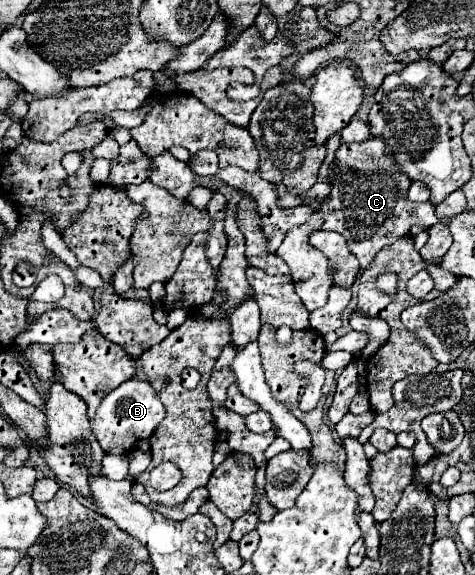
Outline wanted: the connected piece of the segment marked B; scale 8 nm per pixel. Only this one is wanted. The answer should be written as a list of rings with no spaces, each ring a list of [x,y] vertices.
[[[130,378],[102,400],[92,420],[92,430],[106,454],[128,454],[134,450],[138,440],[152,436],[162,418],[164,418],[164,406],[160,404],[154,388],[146,380]]]

